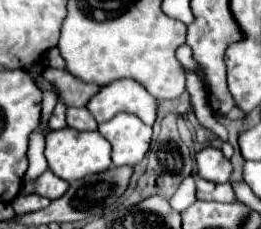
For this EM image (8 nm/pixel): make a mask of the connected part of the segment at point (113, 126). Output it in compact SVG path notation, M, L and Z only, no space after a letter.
M119 113L99 125L99 133L111 143L111 159L115 167L137 165L143 161L151 143L151 127L137 115Z

